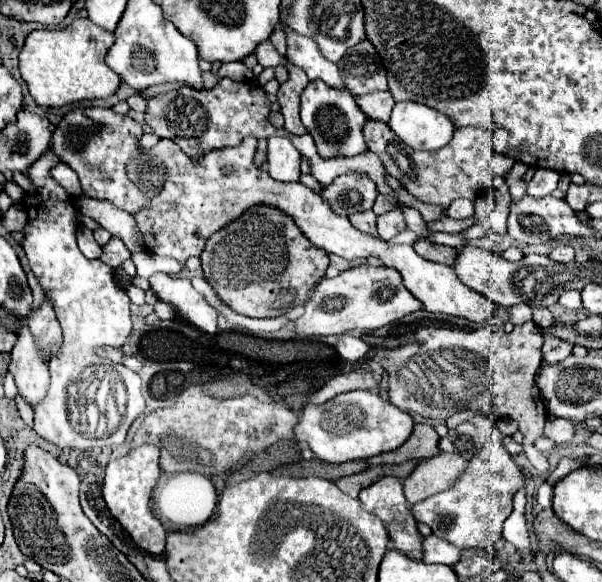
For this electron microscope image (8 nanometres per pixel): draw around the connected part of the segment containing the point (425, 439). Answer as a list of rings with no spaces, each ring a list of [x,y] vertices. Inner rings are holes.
[[[415,424],[411,438],[397,450],[383,452],[379,456],[369,458],[367,462],[371,466],[377,464],[399,464],[405,460],[425,460],[439,454],[439,436],[433,430],[433,426],[427,424]]]

